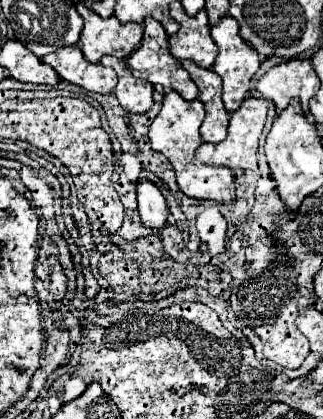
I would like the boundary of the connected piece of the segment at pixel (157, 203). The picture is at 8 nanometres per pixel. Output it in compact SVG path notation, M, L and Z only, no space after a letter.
M139 180L137 184L137 200L141 222L151 230L161 230L167 224L169 206L159 192L159 188L149 180Z

